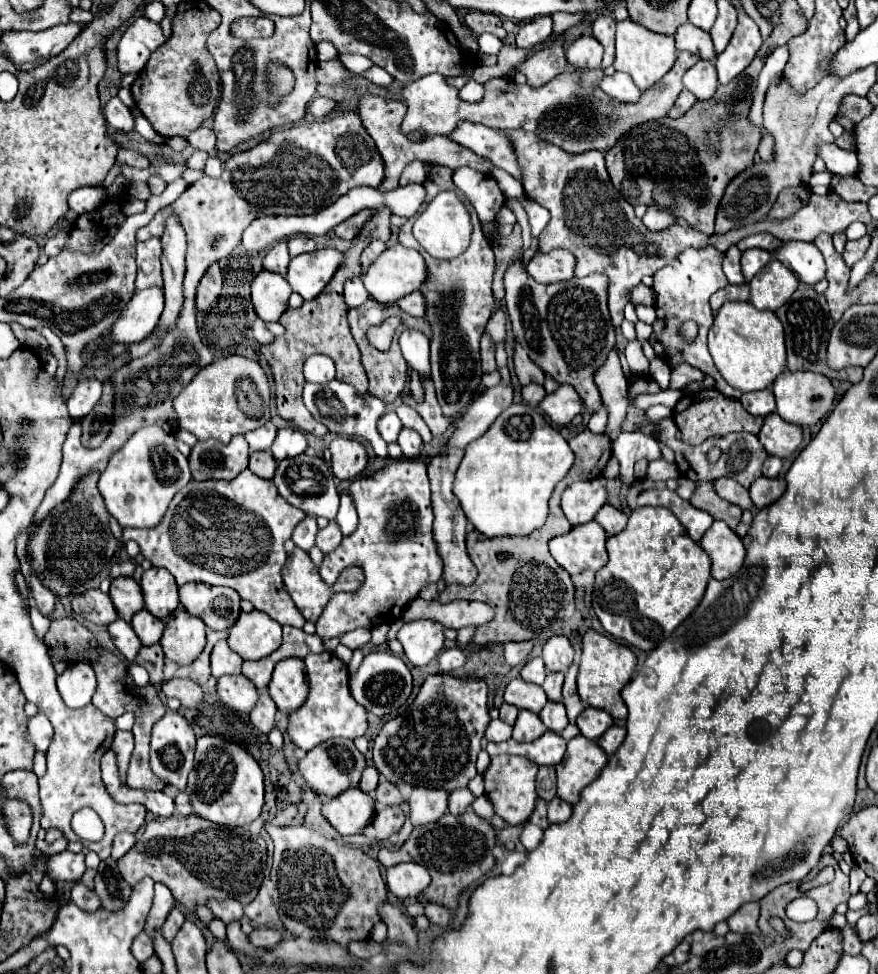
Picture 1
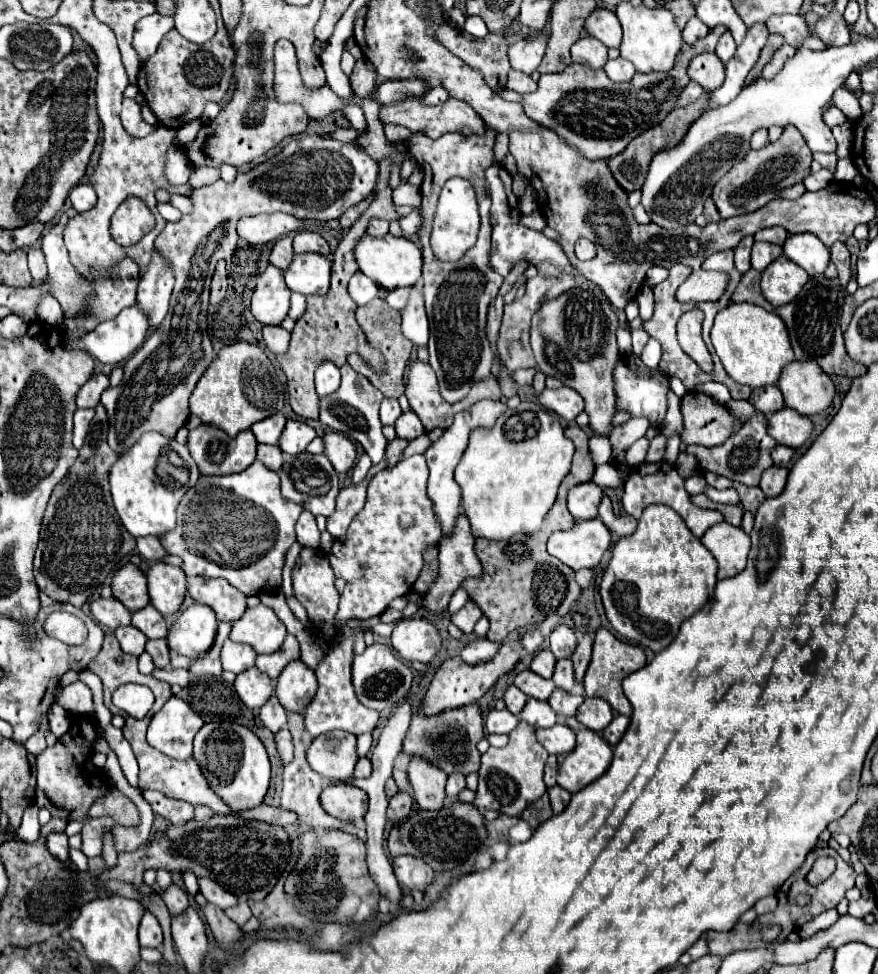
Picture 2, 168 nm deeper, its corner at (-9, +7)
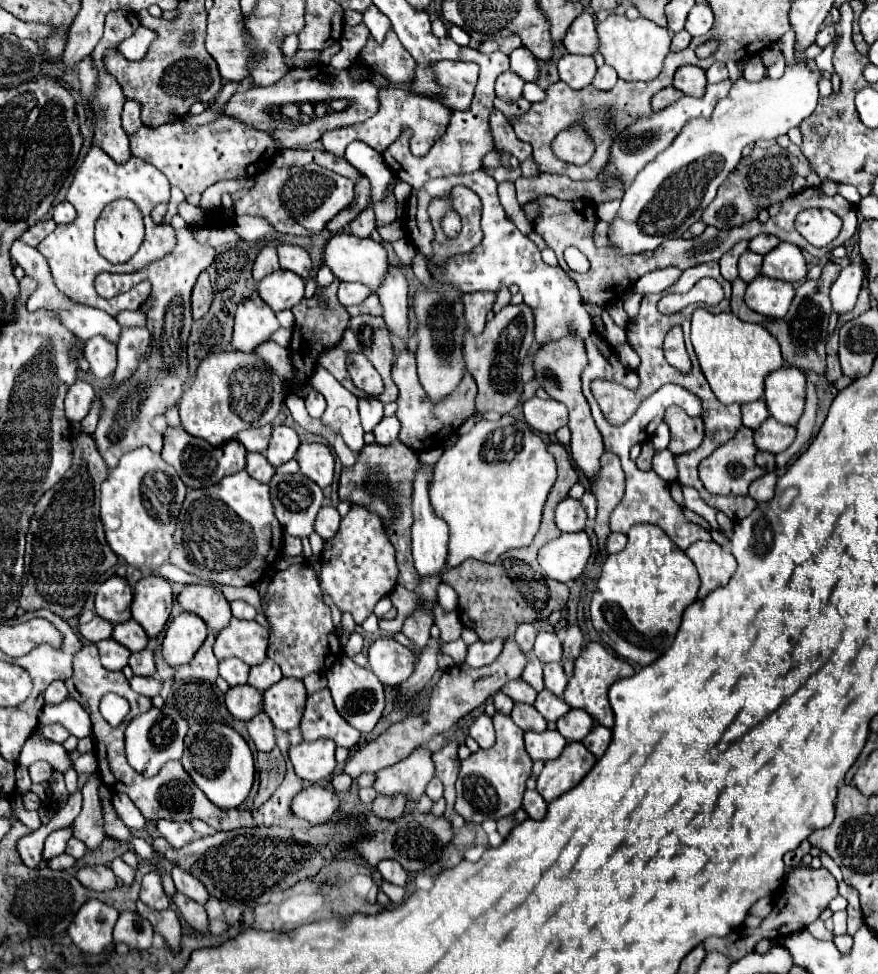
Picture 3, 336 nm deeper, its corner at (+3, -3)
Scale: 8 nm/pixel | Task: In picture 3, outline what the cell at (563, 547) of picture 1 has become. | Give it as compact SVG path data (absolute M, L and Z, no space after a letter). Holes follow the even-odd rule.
M586 532L562 534L540 548L538 564L550 578L558 582L570 582L584 572L590 556L592 546Z

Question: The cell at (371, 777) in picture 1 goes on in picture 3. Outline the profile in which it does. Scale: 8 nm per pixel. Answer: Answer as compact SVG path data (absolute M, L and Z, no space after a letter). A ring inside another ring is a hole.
M334 774L330 784L332 784L332 788L336 792L346 792L350 788L350 784L352 784L352 778L348 774Z

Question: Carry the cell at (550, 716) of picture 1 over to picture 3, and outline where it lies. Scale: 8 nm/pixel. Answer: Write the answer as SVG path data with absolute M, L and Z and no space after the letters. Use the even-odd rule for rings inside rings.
M542 690L540 694L538 694L538 698L536 698L536 702L534 702L534 708L546 718L546 720L558 720L558 718L562 718L568 710L570 710L570 706L562 700L562 698L558 698L558 696L554 696L552 692L548 692L548 690Z

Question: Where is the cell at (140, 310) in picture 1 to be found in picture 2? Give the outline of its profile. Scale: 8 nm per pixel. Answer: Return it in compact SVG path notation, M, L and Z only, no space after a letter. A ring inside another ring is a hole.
M136 304L136 306L124 308L116 318L98 324L92 332L84 334L80 340L76 340L76 342L64 340L64 348L66 348L66 350L74 350L74 348L86 350L86 352L90 352L92 356L96 356L102 364L114 366L114 364L118 364L118 362L128 360L128 358L142 346L142 342L146 340L148 332L150 332L150 330L148 330L148 314Z

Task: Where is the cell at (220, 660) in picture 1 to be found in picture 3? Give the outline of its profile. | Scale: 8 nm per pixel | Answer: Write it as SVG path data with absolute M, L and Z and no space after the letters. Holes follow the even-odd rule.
M228 658L228 660L222 660L222 662L220 662L220 676L222 676L230 686L244 684L244 682L248 680L248 672L250 672L250 666L244 664L244 662L238 660L238 658Z

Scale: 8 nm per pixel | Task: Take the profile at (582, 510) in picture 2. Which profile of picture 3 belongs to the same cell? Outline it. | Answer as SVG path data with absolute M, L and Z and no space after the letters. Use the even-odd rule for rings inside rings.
M566 498L556 506L556 526L562 532L582 532L586 526L586 512L580 500Z

